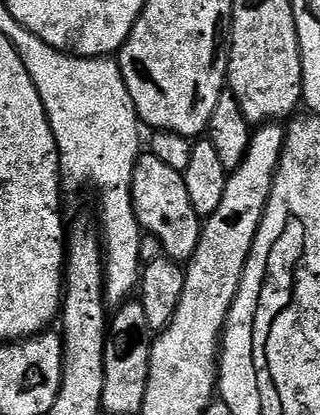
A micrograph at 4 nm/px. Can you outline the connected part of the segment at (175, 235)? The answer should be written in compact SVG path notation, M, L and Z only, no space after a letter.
M142 152L133 167L131 196L137 221L152 240L159 242L161 253L171 261L188 263L201 238L203 221L198 217L195 207L191 207L183 174L171 171L171 167L155 159L153 153Z

